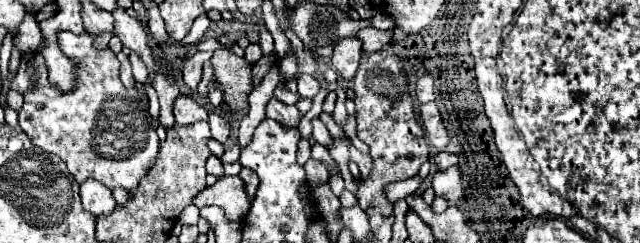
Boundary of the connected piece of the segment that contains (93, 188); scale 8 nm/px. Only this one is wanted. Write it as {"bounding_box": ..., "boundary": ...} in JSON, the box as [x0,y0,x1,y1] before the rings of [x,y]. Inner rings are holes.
{"bounding_box":[80,180,116,216],"boundary":[[[86,180],[80,184],[80,198],[82,198],[84,208],[92,212],[94,216],[112,214],[112,210],[116,208],[116,200],[112,192],[94,180]]]}

